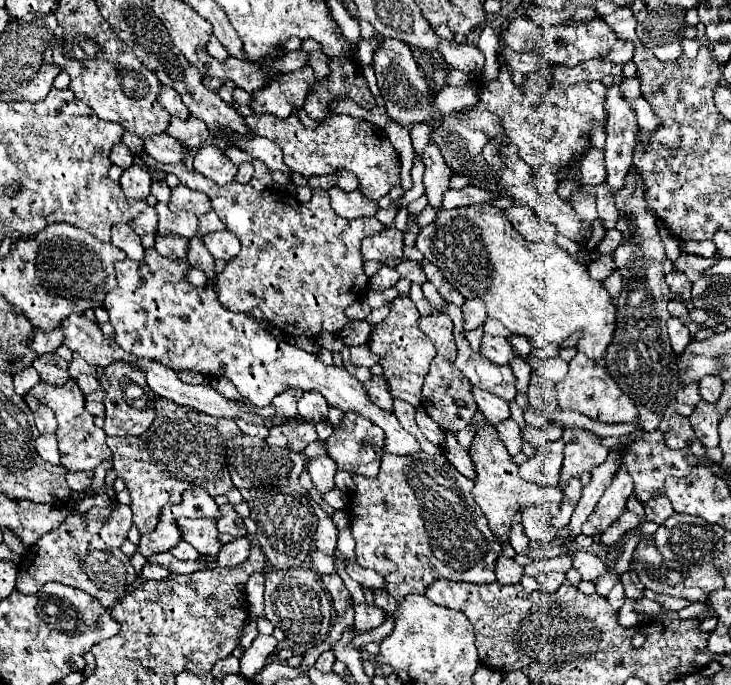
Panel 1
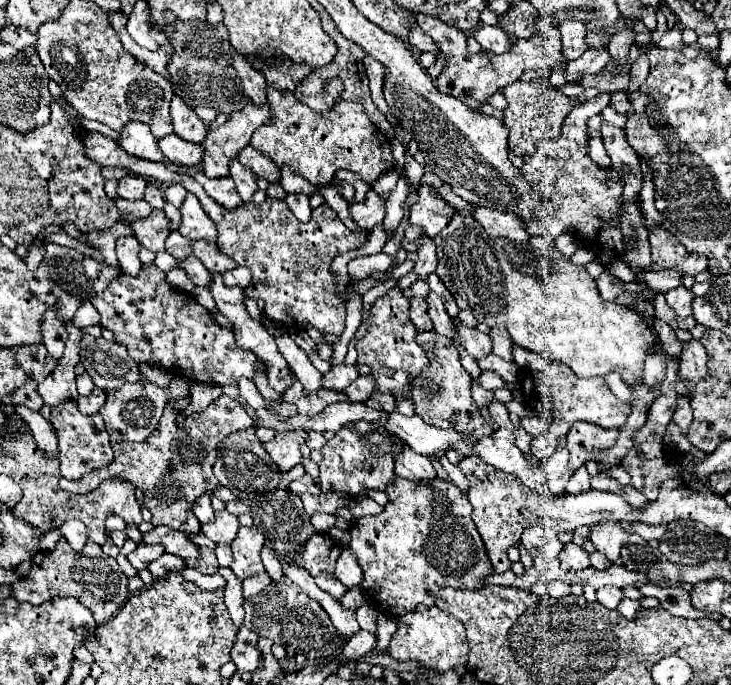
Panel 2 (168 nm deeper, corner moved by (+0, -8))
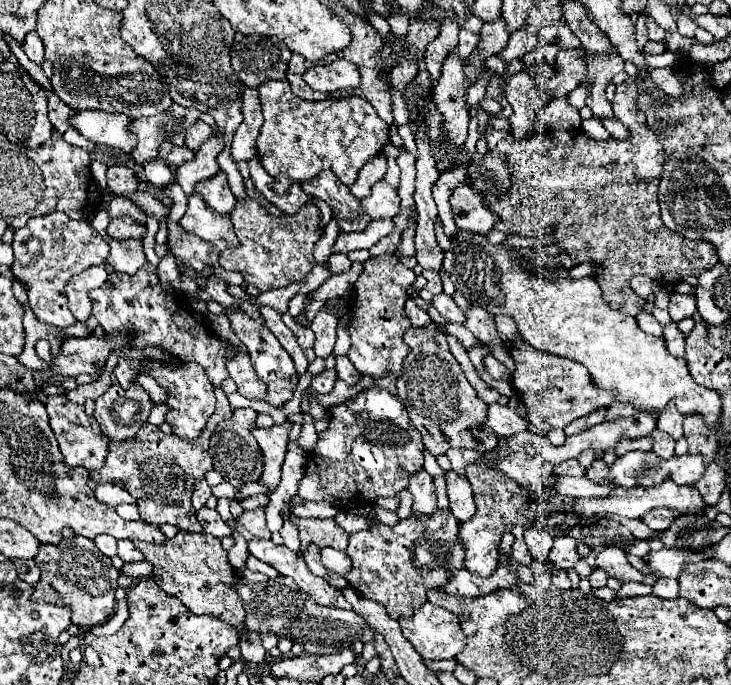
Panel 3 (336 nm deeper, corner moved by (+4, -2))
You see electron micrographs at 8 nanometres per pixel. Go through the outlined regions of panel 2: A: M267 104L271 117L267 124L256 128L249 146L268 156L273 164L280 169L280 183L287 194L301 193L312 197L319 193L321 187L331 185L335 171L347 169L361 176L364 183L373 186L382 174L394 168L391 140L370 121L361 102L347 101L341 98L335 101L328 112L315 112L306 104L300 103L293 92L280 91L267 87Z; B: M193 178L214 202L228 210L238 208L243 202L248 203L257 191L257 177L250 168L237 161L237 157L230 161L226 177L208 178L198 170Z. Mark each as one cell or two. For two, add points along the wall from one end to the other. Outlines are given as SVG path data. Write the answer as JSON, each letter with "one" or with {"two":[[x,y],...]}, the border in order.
{"A":{"two":[[280,169],[283,166],[287,166],[309,183],[321,186]]},"B":{"two":[[229,175],[235,188],[243,201]]}}

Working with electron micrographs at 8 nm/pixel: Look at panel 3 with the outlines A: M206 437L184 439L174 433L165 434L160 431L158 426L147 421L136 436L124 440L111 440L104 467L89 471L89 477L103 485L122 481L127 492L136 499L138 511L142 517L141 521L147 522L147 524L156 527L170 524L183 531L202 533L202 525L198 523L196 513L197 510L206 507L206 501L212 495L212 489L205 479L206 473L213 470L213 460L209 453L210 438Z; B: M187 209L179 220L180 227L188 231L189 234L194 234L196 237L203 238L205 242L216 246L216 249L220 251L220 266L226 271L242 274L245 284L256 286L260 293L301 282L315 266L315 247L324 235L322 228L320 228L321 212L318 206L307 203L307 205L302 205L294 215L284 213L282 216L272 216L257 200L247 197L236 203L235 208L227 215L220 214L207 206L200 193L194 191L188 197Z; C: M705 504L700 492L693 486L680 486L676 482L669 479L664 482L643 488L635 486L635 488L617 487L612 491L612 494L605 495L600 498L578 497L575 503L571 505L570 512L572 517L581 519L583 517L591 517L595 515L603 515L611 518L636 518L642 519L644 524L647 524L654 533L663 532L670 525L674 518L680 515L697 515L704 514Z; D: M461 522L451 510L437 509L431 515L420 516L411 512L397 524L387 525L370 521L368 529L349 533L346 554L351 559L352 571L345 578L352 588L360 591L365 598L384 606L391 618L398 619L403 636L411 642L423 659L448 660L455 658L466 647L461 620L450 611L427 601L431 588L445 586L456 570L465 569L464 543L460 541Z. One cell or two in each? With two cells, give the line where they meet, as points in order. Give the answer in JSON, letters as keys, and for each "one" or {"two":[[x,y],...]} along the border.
{"A":{"two":[[204,479],[200,479],[193,486],[190,497],[191,505],[196,510]]},"B":{"two":[[229,215],[228,217],[238,242],[220,251]]},"C":{"two":[[681,514],[675,509],[654,508],[640,518]]},"D":{"two":[[426,601],[419,605],[409,616],[401,616],[398,619]]}}

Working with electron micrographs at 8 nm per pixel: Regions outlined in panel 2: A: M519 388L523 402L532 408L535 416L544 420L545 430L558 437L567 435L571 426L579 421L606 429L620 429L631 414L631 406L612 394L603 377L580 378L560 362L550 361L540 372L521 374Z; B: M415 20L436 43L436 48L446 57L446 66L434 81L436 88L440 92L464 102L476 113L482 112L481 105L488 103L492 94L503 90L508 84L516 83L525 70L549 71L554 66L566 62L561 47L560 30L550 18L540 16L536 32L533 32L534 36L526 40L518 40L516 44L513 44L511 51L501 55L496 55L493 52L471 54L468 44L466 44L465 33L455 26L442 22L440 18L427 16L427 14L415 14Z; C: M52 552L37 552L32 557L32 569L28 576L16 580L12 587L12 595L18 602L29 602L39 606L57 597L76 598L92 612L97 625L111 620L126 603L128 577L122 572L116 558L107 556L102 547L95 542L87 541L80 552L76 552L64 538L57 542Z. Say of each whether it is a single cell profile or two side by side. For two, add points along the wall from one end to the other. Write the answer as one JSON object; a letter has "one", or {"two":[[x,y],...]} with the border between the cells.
{"A":"one","B":"one","C":"one"}

